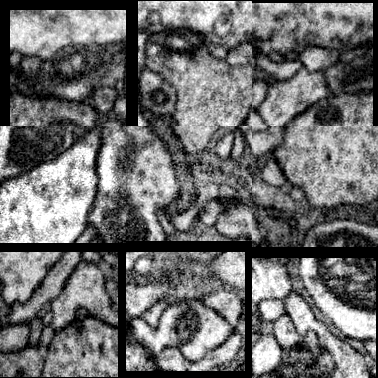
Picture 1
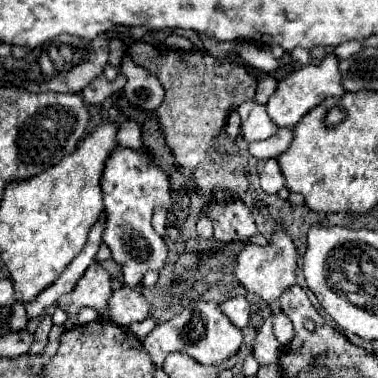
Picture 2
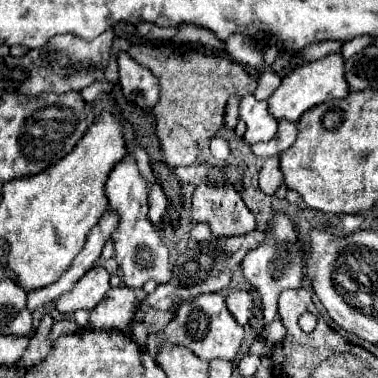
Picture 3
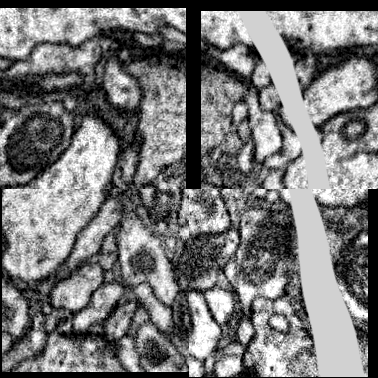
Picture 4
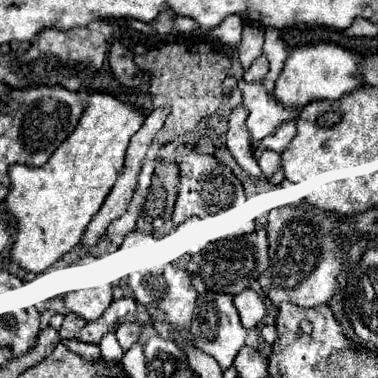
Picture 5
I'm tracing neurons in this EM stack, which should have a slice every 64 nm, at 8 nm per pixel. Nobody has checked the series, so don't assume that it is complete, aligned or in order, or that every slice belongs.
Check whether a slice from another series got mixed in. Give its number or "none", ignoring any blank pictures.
none

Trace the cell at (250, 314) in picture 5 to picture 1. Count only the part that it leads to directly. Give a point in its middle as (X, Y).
(226, 301)

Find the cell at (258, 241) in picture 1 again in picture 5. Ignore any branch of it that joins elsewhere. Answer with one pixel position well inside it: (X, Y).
(212, 191)

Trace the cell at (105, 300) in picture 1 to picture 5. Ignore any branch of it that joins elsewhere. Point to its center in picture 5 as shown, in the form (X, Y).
(93, 296)

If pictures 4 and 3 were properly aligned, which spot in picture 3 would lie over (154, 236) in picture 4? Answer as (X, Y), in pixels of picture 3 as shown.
(158, 240)

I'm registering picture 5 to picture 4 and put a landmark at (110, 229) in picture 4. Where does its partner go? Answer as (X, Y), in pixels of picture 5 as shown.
(111, 224)

